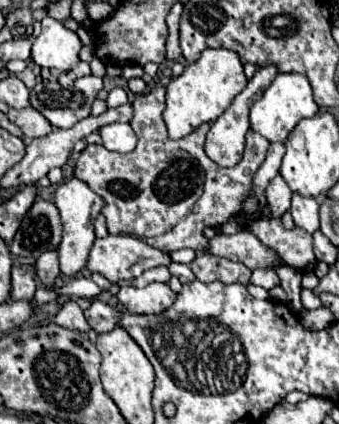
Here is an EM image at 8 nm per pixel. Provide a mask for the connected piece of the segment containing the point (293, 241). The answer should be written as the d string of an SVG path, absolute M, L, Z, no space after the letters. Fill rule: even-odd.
M258 219L248 227L264 245L278 251L284 265L290 265L298 271L310 271L316 265L312 253L312 235L300 227L284 229L280 219Z

